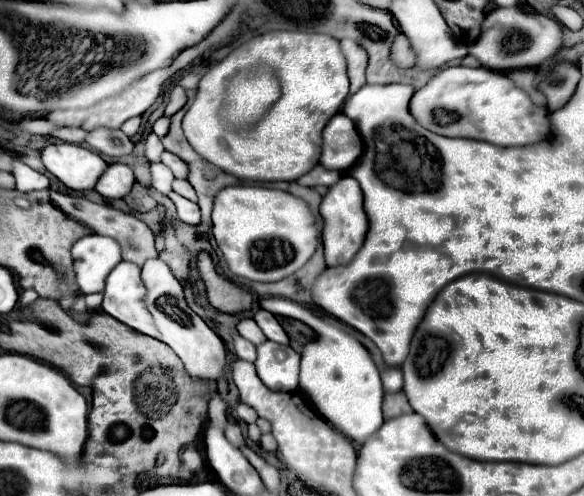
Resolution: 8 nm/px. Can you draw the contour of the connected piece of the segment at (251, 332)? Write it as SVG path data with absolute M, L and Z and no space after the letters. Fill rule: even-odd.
M241 319L237 323L237 331L241 337L245 337L247 341L251 341L253 345L261 345L265 339L265 335L261 335L261 329L257 327L257 323L253 323L253 319Z

